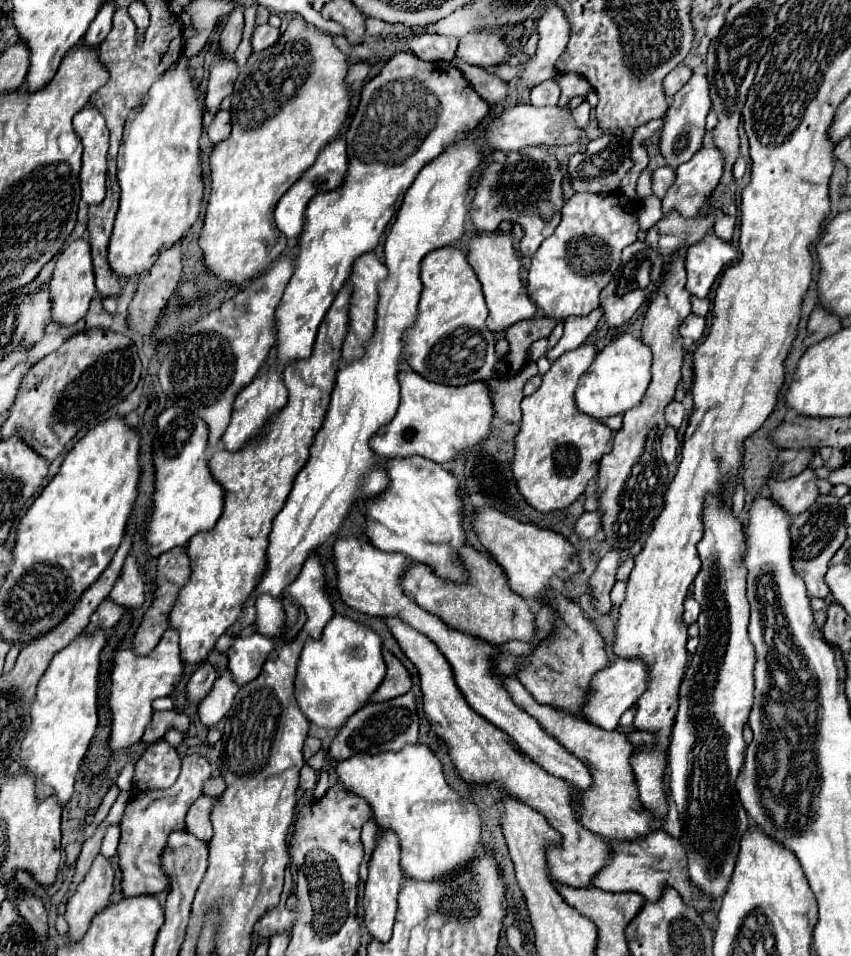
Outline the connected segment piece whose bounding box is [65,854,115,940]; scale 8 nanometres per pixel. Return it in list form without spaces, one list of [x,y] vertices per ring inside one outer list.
[[[97,854],[89,872],[79,882],[75,894],[67,902],[65,918],[69,922],[69,940],[77,940],[89,928],[89,922],[97,910],[103,910],[109,904],[113,892],[115,870],[111,860],[103,854]]]

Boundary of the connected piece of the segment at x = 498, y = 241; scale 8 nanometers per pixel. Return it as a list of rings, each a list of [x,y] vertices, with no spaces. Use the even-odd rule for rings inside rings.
[[[483,232],[475,234],[469,242],[469,264],[473,266],[485,294],[485,302],[489,308],[489,318],[487,318],[487,328],[493,334],[507,332],[513,324],[521,320],[531,320],[537,314],[537,306],[527,294],[525,284],[521,282],[521,272],[519,272],[519,258],[515,252],[515,240],[513,234],[503,234],[503,232]]]

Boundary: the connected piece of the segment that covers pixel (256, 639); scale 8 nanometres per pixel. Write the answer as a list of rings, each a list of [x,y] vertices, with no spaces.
[[[259,632],[237,638],[229,648],[229,672],[237,684],[247,684],[261,672],[267,656],[273,650],[273,638]]]

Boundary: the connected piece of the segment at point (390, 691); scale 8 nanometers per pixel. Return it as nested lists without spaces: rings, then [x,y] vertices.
[[[383,650],[383,658],[387,664],[387,676],[373,694],[371,702],[385,702],[389,698],[397,698],[401,694],[407,694],[413,686],[407,668],[389,650]]]

